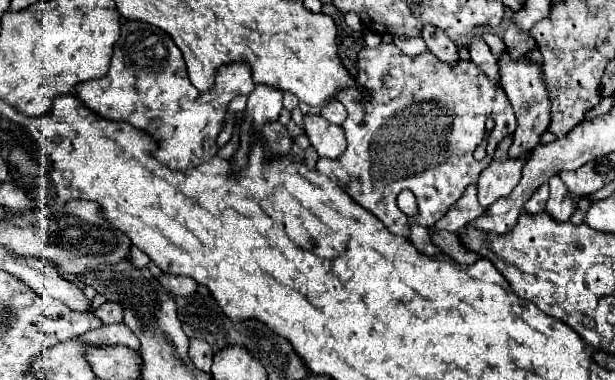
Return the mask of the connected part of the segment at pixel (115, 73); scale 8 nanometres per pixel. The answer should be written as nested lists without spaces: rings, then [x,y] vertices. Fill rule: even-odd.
[[[128,20],[122,26],[120,38],[114,44],[112,62],[106,76],[76,84],[76,96],[84,102],[84,106],[88,106],[90,110],[96,110],[106,120],[128,122],[134,128],[144,130],[152,138],[156,138],[158,148],[154,150],[154,158],[160,164],[168,166],[170,170],[190,170],[210,160],[218,152],[216,138],[224,126],[228,104],[232,102],[232,98],[240,94],[250,94],[252,90],[254,90],[254,82],[250,76],[250,70],[244,64],[228,64],[220,68],[220,80],[216,80],[216,86],[212,88],[212,92],[208,94],[198,92],[188,78],[184,58],[178,52],[172,38],[164,30],[146,22],[138,22],[138,20]]]

